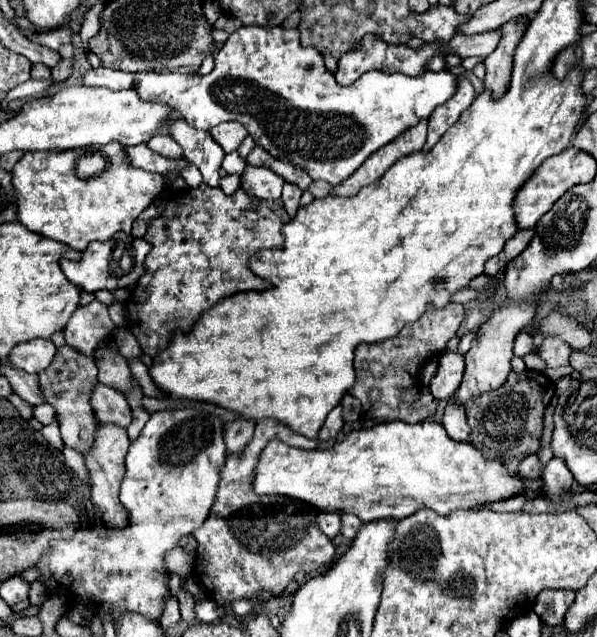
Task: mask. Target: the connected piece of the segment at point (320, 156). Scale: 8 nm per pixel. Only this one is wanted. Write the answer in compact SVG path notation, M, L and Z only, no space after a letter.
M240 27L238 31L234 31L228 41L222 45L222 49L216 53L216 67L208 73L208 75L182 75L182 73L124 73L124 71L116 71L116 69L106 69L106 67L100 67L100 69L90 69L84 73L82 81L84 85L92 85L92 87L110 87L110 89L132 89L138 93L138 97L142 97L142 101L156 101L156 103L166 103L170 105L174 111L178 111L186 121L190 121L190 125L198 127L198 129L212 129L216 127L218 123L224 123L224 121L240 121L242 125L246 125L250 137L260 145L264 147L272 157L280 159L280 161L286 161L286 163L292 163L292 165L298 165L302 167L314 181L322 179L322 181L328 181L330 185L338 185L342 183L344 179L348 179L374 151L378 151L380 147L384 147L386 143L390 143L392 139L396 139L398 135L402 135L406 129L418 125L418 121L422 119L428 119L432 115L432 111L446 103L458 89L458 77L450 71L424 71L422 75L416 75L416 77L406 77L404 73L366 73L362 75L358 81L354 81L350 87L342 87L336 83L334 75L324 67L324 59L322 55L316 51L316 49L310 49L310 47L302 47L300 41L298 41L298 29L282 29L282 27L274 27L274 29L262 29L262 27Z

